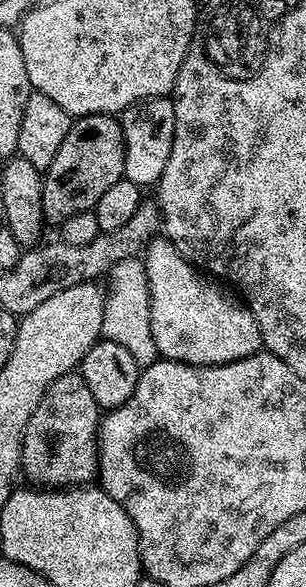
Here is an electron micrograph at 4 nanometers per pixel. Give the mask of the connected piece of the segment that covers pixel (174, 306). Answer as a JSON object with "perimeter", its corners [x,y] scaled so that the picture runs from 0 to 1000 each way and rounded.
{"perimeter":[[[546,404],[500,407],[464,429],[464,446],[490,499],[490,567],[503,567],[513,606],[614,618],[624,625],[696,625],[801,612],[863,591],[863,576],[820,526],[755,494],[729,496],[716,480],[696,479],[654,457],[618,448]]]}

